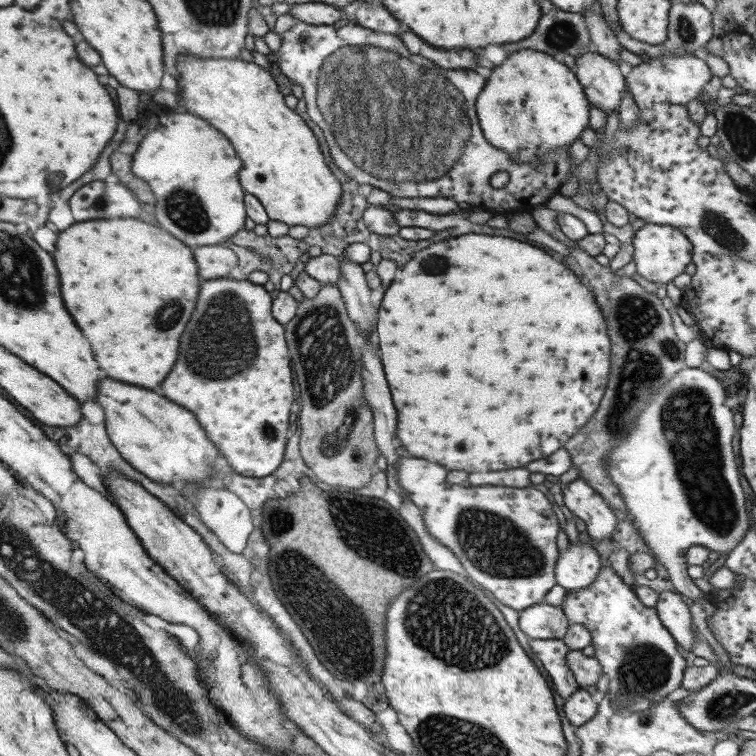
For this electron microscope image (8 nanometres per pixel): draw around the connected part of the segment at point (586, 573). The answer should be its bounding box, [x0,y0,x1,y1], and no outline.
[554,540,600,591]

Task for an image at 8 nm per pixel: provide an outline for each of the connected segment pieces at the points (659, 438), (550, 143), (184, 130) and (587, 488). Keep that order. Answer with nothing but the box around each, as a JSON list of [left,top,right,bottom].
[[604,367,751,599],[475,50,590,165],[131,102,245,248],[563,479,618,540]]

